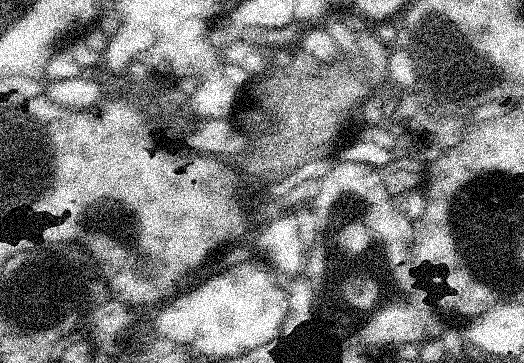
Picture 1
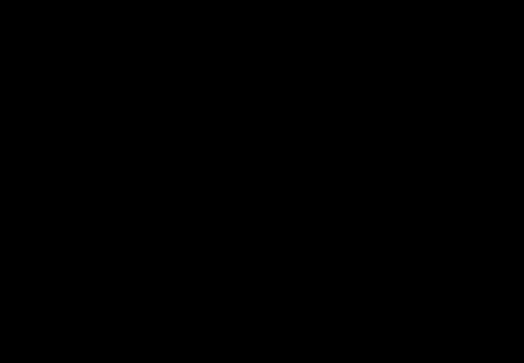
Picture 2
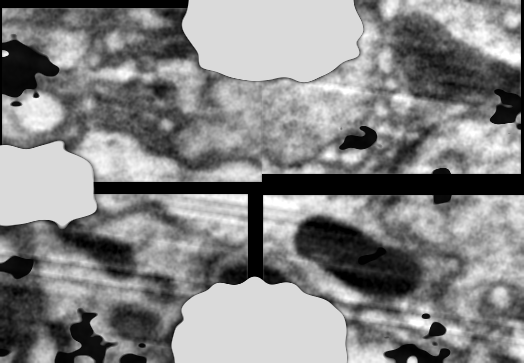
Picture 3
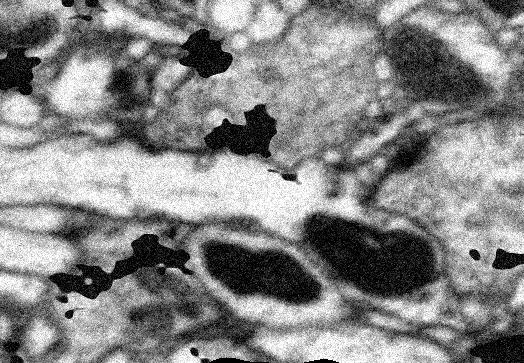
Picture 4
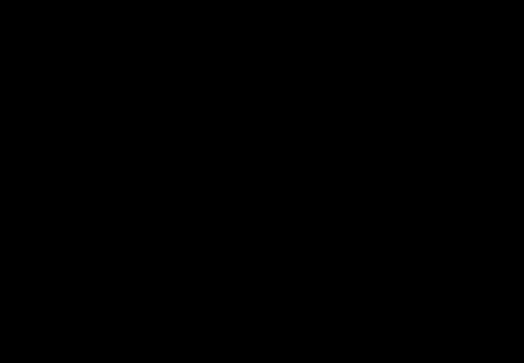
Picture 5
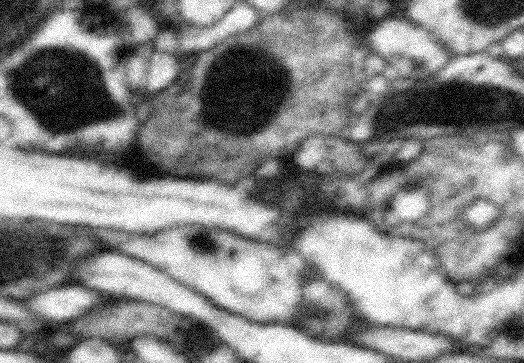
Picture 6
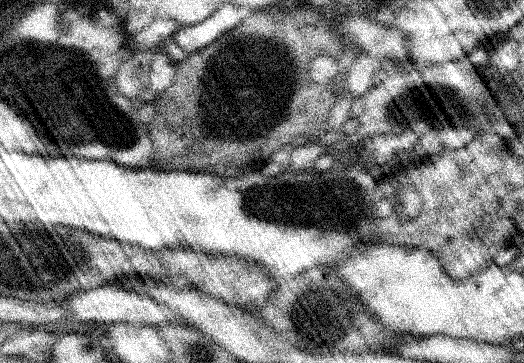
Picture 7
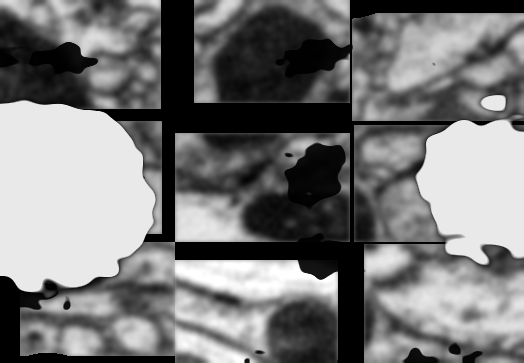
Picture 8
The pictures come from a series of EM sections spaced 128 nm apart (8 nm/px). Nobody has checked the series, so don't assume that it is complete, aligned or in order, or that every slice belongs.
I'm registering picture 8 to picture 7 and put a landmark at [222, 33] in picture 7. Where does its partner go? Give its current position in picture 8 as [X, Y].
[241, 15]

